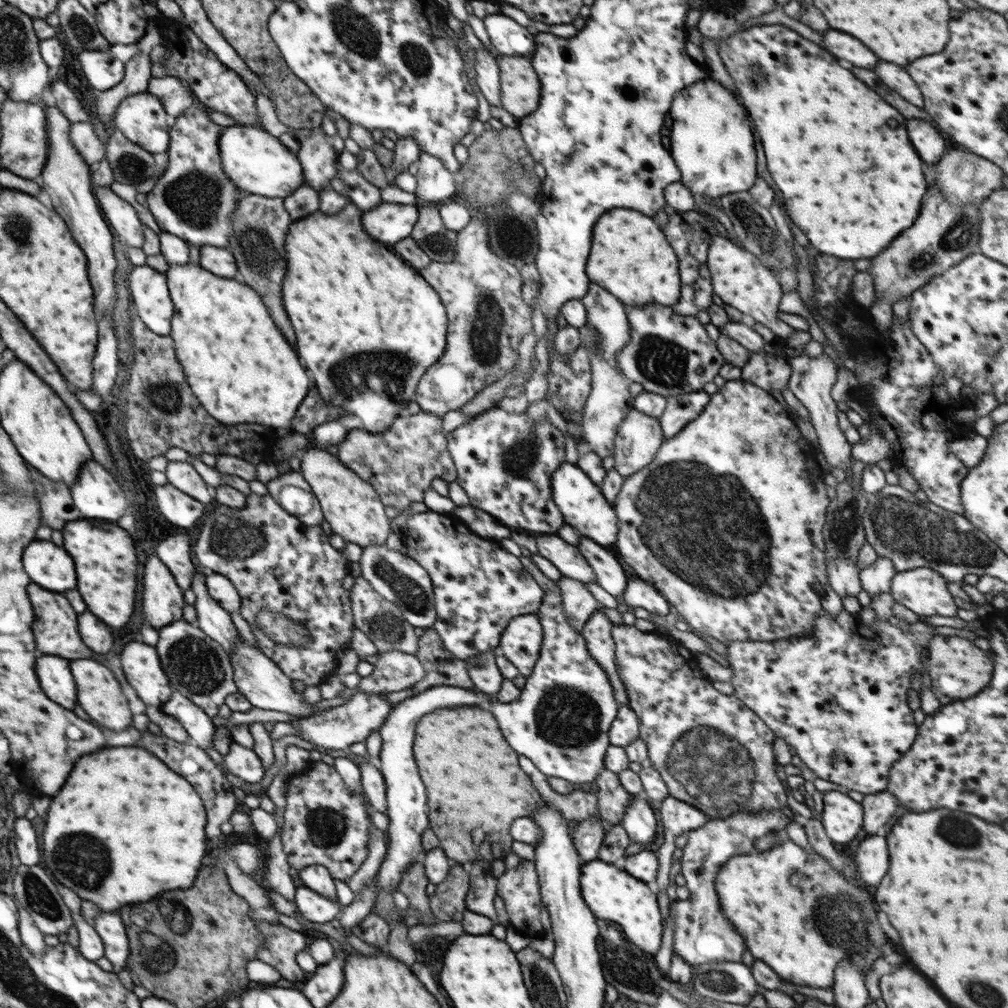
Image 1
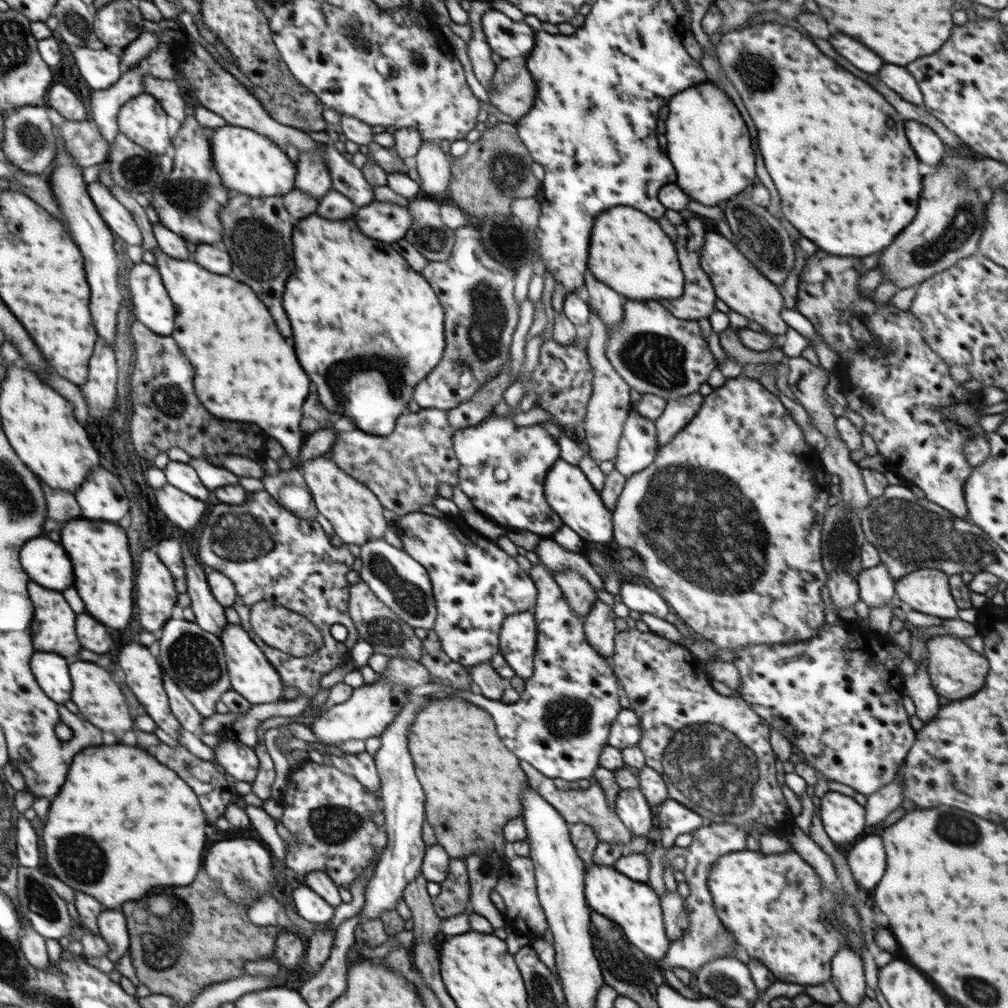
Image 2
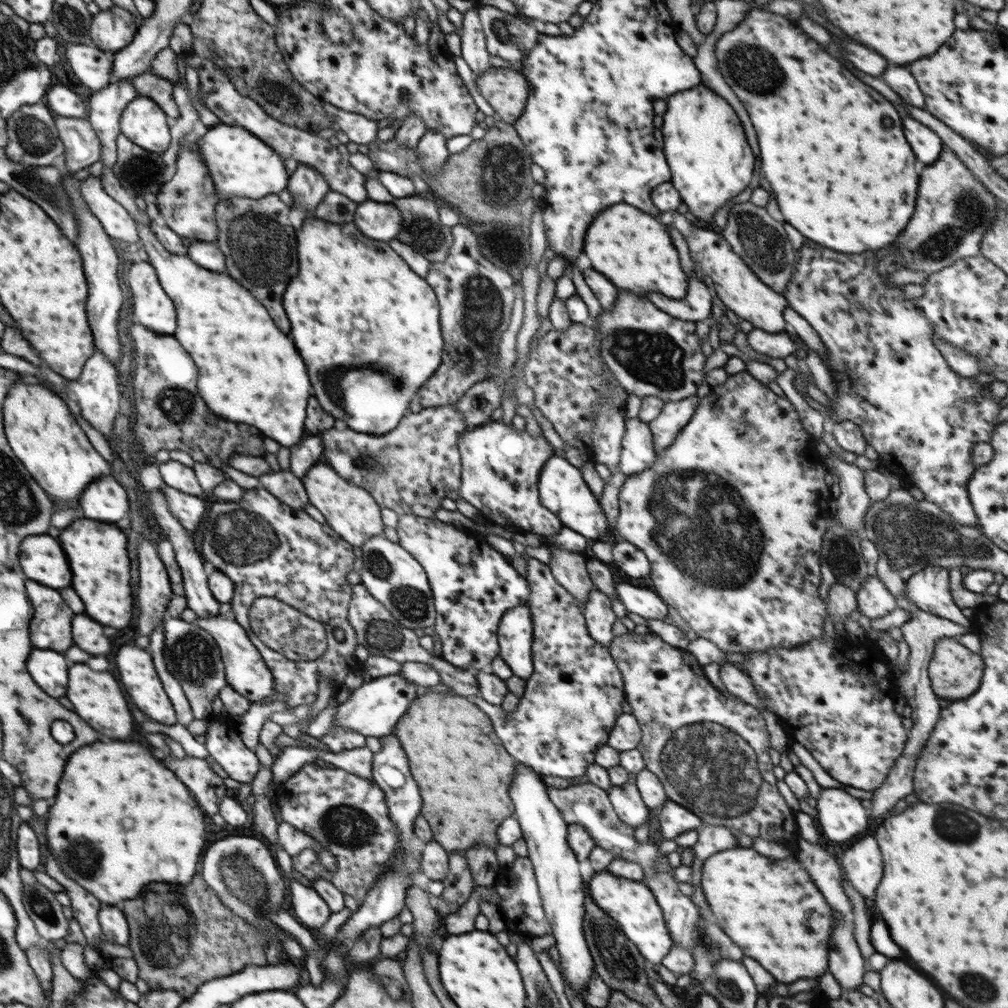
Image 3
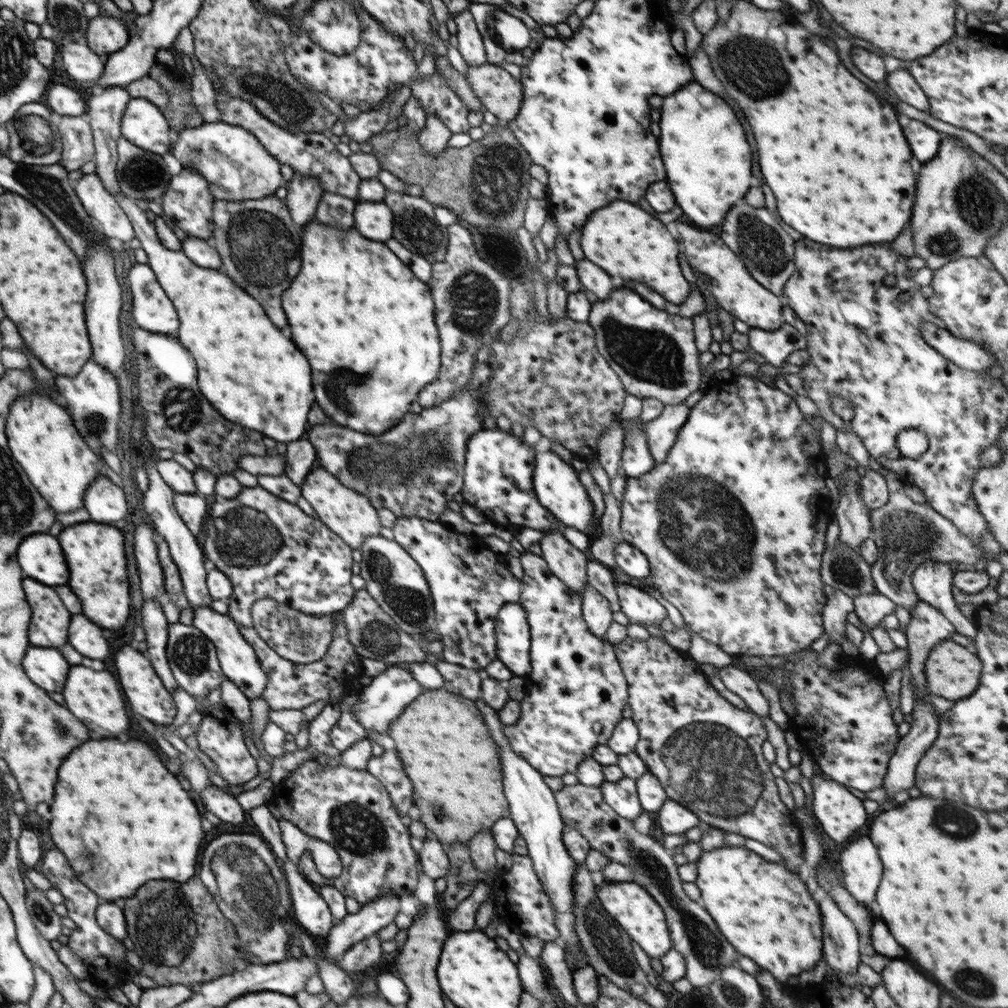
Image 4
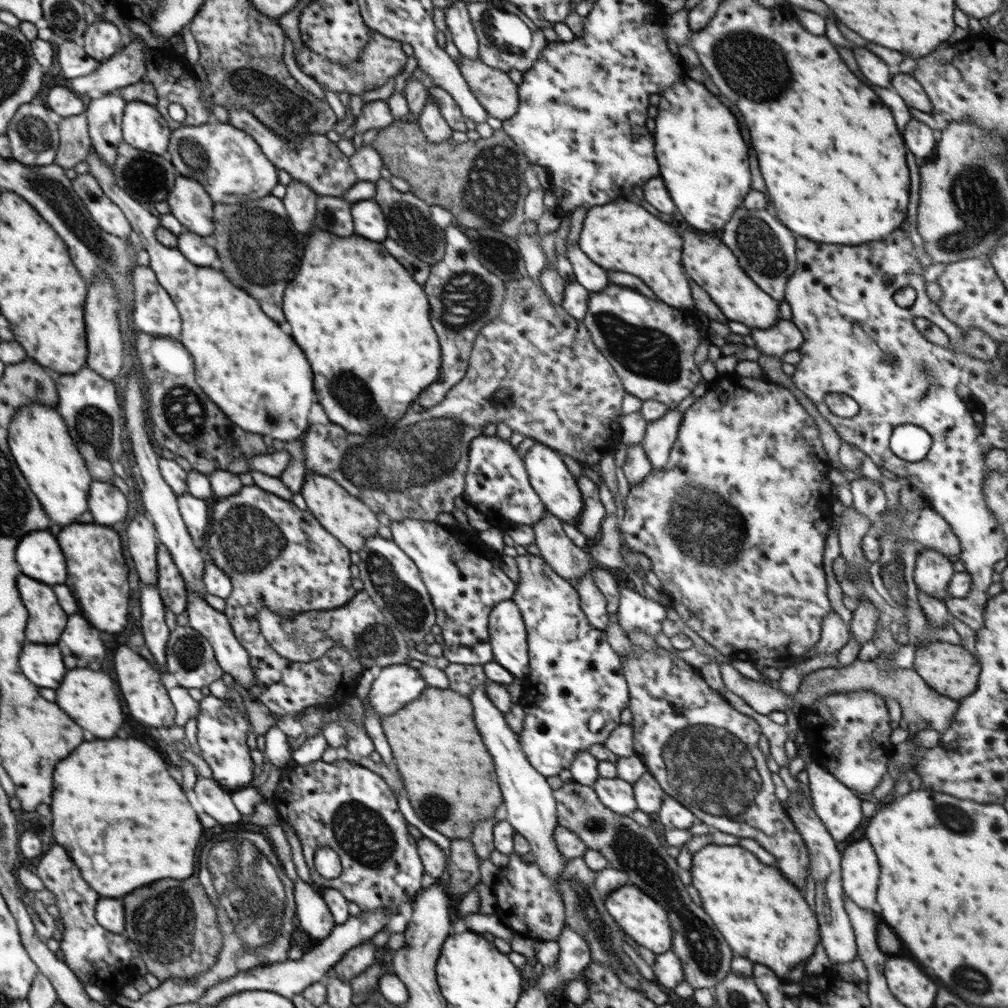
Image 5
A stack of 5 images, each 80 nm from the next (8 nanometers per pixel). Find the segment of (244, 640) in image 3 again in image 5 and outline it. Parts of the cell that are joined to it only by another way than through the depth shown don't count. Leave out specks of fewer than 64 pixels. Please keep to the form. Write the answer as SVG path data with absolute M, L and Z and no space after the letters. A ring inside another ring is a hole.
M197 592L187 593L187 607L185 610L189 616L189 625L202 635L212 646L215 654L215 660L218 662L223 673L228 673L238 685L246 690L250 690L250 685L254 683L254 674L252 674L252 666L250 666L250 656L248 651L242 646L242 643L236 638L232 630L228 617L204 600L202 595Z

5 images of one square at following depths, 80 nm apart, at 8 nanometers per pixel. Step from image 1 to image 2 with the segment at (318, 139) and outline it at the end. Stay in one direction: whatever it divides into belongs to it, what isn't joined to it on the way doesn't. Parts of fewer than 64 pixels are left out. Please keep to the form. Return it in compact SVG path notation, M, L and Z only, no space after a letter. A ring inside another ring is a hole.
M299 153L294 190L302 190L302 194L308 194L317 201L333 190L330 172L320 153Z

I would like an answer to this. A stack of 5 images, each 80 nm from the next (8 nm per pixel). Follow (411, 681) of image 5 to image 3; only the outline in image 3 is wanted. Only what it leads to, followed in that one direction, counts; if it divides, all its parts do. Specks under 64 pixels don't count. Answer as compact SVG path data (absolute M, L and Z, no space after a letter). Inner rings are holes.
M398 673L373 679L351 692L351 697L343 704L338 704L333 728L360 732L364 736L376 738L389 735L400 718L408 711L409 706L420 695L420 690Z

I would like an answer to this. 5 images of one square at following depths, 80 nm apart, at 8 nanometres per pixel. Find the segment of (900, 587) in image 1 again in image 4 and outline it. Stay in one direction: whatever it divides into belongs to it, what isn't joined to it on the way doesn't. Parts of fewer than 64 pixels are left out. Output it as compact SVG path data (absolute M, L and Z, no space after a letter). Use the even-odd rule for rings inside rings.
M927 560L920 564L918 568L912 573L911 583L916 593L916 596L922 602L932 604L936 610L939 610L953 625L956 633L963 634L974 640L977 633L977 625L969 618L966 618L960 612L957 604L957 597L954 594L954 570L950 568L950 563L940 562L939 560Z

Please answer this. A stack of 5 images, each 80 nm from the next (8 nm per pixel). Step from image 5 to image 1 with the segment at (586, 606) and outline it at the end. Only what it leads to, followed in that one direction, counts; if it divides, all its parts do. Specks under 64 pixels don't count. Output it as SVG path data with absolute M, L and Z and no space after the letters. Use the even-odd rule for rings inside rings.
M601 609L588 619L588 622L581 630L581 635L585 638L588 652L596 663L604 669L612 687L614 687L615 699L622 704L627 704L627 693L618 676L615 666L615 642L611 635L613 623L608 619Z

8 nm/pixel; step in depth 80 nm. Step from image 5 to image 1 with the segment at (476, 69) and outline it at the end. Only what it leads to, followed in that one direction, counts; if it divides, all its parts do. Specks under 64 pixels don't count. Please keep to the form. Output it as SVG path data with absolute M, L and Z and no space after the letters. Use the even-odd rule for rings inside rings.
M528 56L496 58L501 80L501 106L518 119L534 112L540 102L541 84Z

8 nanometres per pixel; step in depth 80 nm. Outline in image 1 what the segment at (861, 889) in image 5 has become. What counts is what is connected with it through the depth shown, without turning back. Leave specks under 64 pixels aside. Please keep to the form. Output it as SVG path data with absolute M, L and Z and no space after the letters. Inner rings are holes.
M885 833L862 837L854 858L860 882L871 890L878 886L890 866Z

